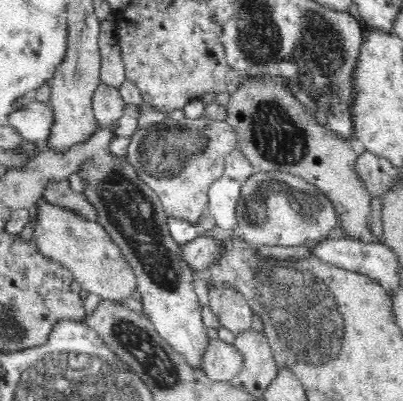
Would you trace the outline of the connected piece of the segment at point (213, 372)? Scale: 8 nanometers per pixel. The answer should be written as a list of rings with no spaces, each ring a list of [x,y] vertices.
[[[218,339],[208,340],[200,356],[199,370],[210,381],[232,381],[240,372],[242,357],[232,344]]]

